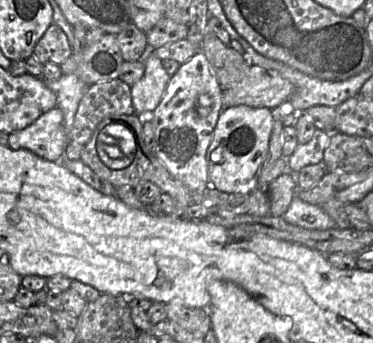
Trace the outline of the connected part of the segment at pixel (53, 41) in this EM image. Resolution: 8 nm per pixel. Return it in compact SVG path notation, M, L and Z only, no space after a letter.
M52 23L34 47L33 55L42 64L61 65L72 55L65 32Z

